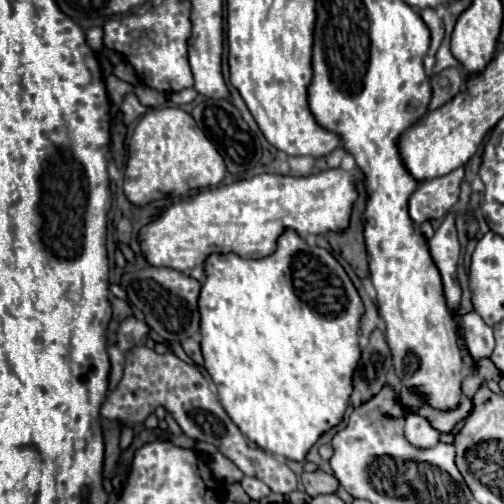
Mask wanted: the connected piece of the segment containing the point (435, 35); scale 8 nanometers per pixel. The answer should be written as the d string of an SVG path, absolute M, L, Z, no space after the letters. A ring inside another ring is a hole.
M424 8L424 10L420 12L420 16L422 16L422 20L426 22L426 26L428 26L430 32L432 32L432 44L430 44L428 56L434 56L436 50L438 50L438 46L440 46L440 42L442 42L442 36L444 36L444 24L442 24L442 20L438 18L436 10L432 10L432 8Z

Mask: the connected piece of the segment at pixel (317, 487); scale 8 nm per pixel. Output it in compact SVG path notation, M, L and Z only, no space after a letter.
M322 470L314 472L304 472L302 474L302 484L308 496L320 496L320 494L332 494L338 488L338 480Z

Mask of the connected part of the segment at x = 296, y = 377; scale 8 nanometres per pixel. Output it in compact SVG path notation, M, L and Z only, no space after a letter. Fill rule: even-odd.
M284 230L278 238L278 246L274 254L258 260L246 260L238 254L210 254L204 262L204 284L200 288L198 296L198 312L200 312L200 346L202 346L202 356L204 356L204 368L210 374L212 382L218 388L218 398L232 422L242 430L244 436L248 436L252 442L256 442L262 450L268 450L276 456L290 458L296 462L304 462L306 452L310 446L318 440L318 436L332 426L336 426L344 410L348 406L348 398L352 394L352 374L354 368L360 360L360 348L358 348L358 326L360 326L360 316L364 312L362 300L358 296L358 290L354 288L352 280L344 272L344 268L338 264L338 260L324 248L320 246L310 246L306 244L304 238L300 238L294 230Z

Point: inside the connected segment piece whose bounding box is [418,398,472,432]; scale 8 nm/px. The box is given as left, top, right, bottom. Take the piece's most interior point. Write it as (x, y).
(444, 421)

